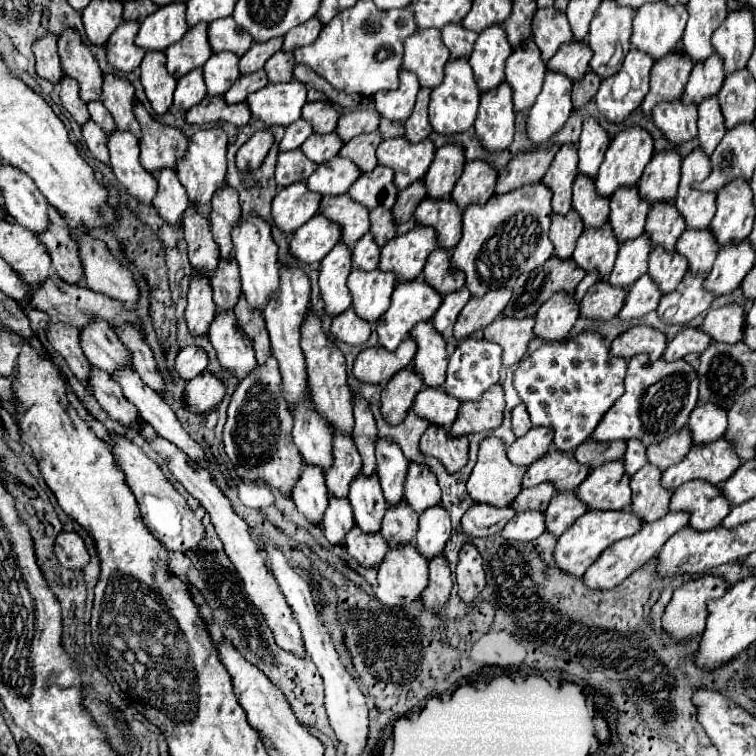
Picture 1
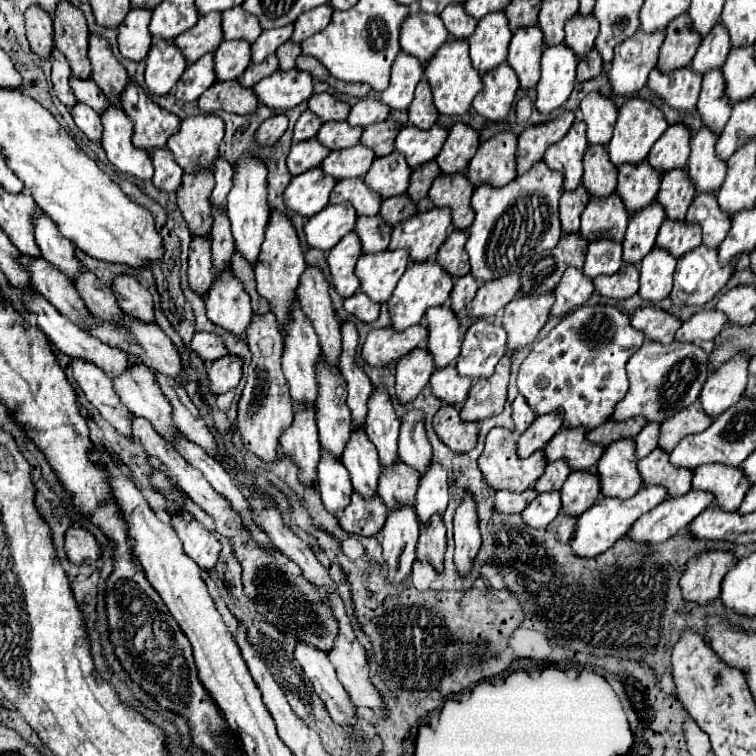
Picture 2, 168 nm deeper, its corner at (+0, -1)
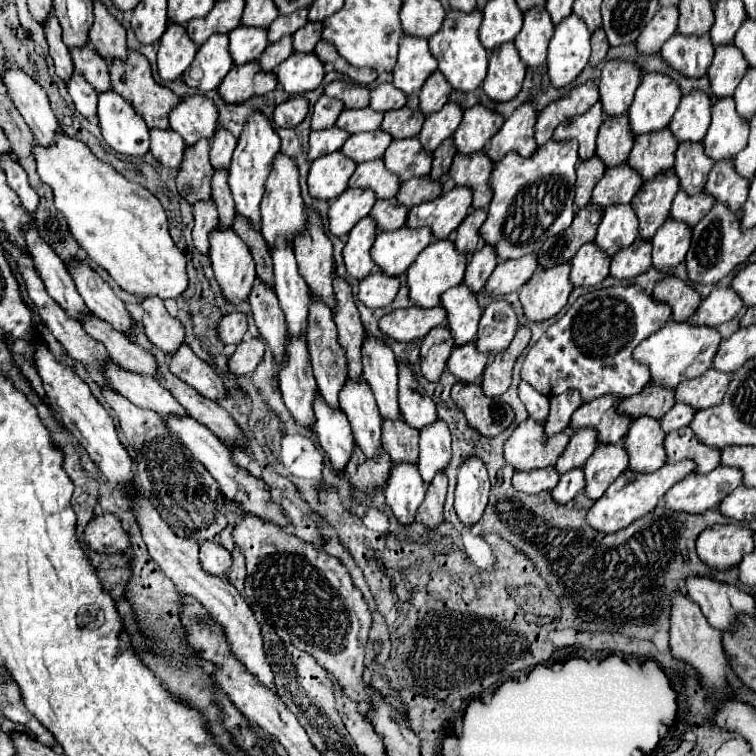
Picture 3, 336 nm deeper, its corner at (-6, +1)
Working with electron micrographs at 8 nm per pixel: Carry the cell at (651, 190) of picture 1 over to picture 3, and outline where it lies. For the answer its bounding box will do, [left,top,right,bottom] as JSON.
[670,90,710,142]

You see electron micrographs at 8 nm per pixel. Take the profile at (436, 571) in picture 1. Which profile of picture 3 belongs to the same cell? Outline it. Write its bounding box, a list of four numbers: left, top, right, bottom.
[418,472,448,528]

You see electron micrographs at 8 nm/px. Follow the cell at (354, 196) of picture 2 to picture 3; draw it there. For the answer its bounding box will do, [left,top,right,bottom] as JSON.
[350,160,400,198]

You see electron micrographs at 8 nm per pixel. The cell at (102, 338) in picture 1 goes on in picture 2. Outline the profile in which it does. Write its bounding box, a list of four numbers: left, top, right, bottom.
[112,362,176,440]

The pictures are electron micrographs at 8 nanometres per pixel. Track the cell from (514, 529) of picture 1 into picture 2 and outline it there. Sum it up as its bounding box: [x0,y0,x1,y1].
[522,492,560,528]

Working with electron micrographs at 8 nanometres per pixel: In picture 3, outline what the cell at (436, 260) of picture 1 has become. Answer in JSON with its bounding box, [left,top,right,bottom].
[454,208,486,254]

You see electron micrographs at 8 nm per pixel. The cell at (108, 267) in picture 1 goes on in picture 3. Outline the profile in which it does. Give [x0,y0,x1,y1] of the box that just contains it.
[142,298,184,356]

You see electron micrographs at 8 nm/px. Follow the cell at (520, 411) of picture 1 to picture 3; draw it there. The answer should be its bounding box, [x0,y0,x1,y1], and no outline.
[518,382,550,422]

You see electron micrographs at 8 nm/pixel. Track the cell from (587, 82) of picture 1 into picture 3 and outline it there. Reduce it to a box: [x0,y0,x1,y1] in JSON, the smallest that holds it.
[590,28,608,64]

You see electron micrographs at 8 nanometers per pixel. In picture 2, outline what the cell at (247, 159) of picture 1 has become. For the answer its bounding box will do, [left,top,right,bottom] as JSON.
[256,114,288,146]

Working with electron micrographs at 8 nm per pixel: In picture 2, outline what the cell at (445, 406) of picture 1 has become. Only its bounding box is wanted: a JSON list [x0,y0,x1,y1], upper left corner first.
[430,366,470,406]

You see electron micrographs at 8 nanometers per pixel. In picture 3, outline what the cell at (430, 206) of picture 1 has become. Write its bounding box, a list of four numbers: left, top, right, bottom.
[450,150,494,208]

